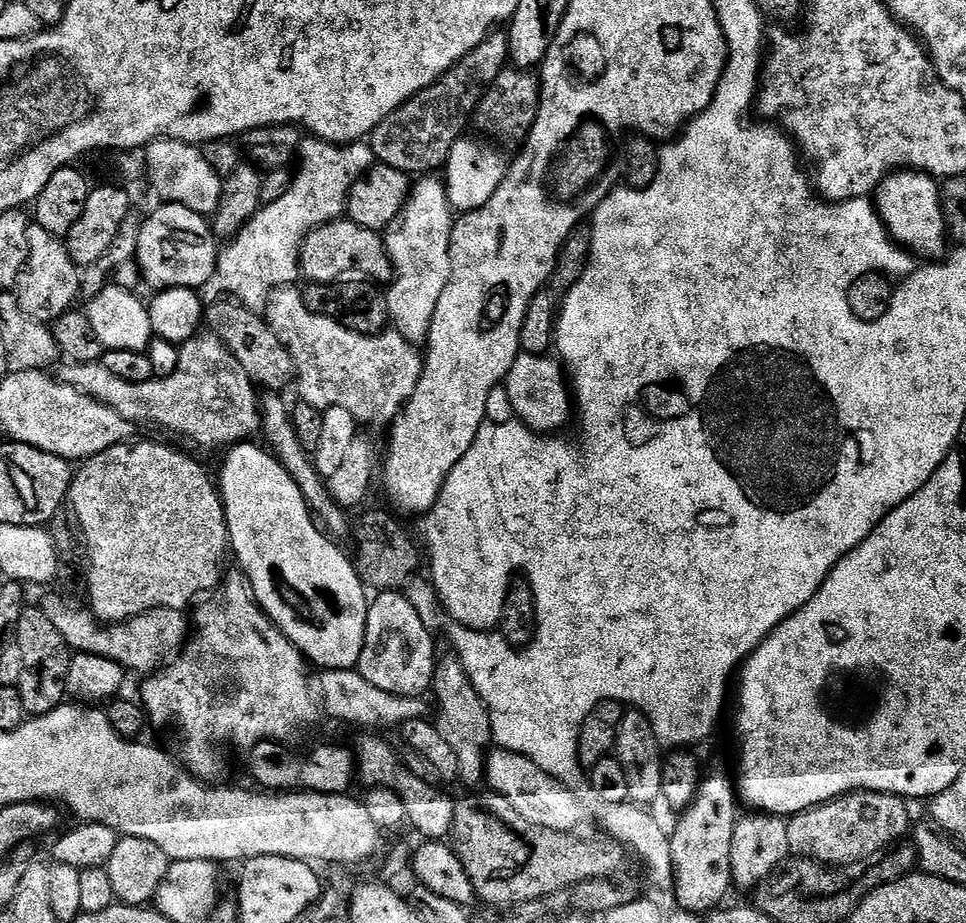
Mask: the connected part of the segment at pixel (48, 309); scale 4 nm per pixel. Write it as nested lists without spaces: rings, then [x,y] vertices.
[[[35,222],[27,228],[27,248],[27,266],[20,275],[16,295],[22,310],[32,314],[38,321],[50,324],[62,314],[71,311],[75,305],[73,302],[81,293],[81,273],[79,267],[70,258],[67,245]]]

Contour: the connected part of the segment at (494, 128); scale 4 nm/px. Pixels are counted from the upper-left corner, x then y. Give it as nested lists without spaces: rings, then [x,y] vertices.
[[[509,66],[494,78],[494,82],[484,91],[484,97],[476,108],[474,128],[481,132],[493,145],[501,149],[519,150],[528,140],[530,130],[534,126],[534,118],[538,118],[540,105],[540,78],[535,71],[523,72],[520,66]]]

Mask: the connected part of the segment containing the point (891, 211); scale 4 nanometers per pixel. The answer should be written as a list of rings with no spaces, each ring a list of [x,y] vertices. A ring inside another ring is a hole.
[[[896,170],[885,175],[876,190],[876,211],[880,213],[889,235],[897,244],[920,258],[940,258],[945,255],[944,243],[949,243],[950,237],[948,224],[944,220],[942,188],[933,177],[927,172]]]

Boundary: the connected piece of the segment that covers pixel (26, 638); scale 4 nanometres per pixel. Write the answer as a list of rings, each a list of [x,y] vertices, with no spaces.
[[[26,606],[14,631],[14,644],[18,646],[22,672],[16,687],[22,694],[23,710],[27,717],[35,718],[52,713],[67,697],[69,666],[72,651],[62,634],[48,619],[41,607]]]

